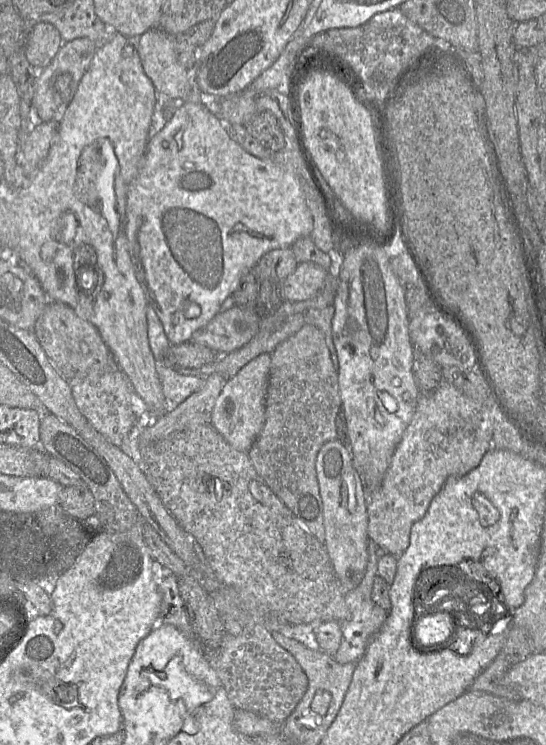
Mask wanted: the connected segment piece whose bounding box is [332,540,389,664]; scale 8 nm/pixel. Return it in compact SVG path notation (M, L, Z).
M374 542L368 543L368 562L365 575L360 584L352 590L345 591L345 601L351 613L349 620L340 623L342 631L341 643L338 650L332 655L340 664L358 662L365 653L371 639L378 633L383 626L388 612L377 605L372 599L372 587L374 578L377 575L378 561L387 553Z

